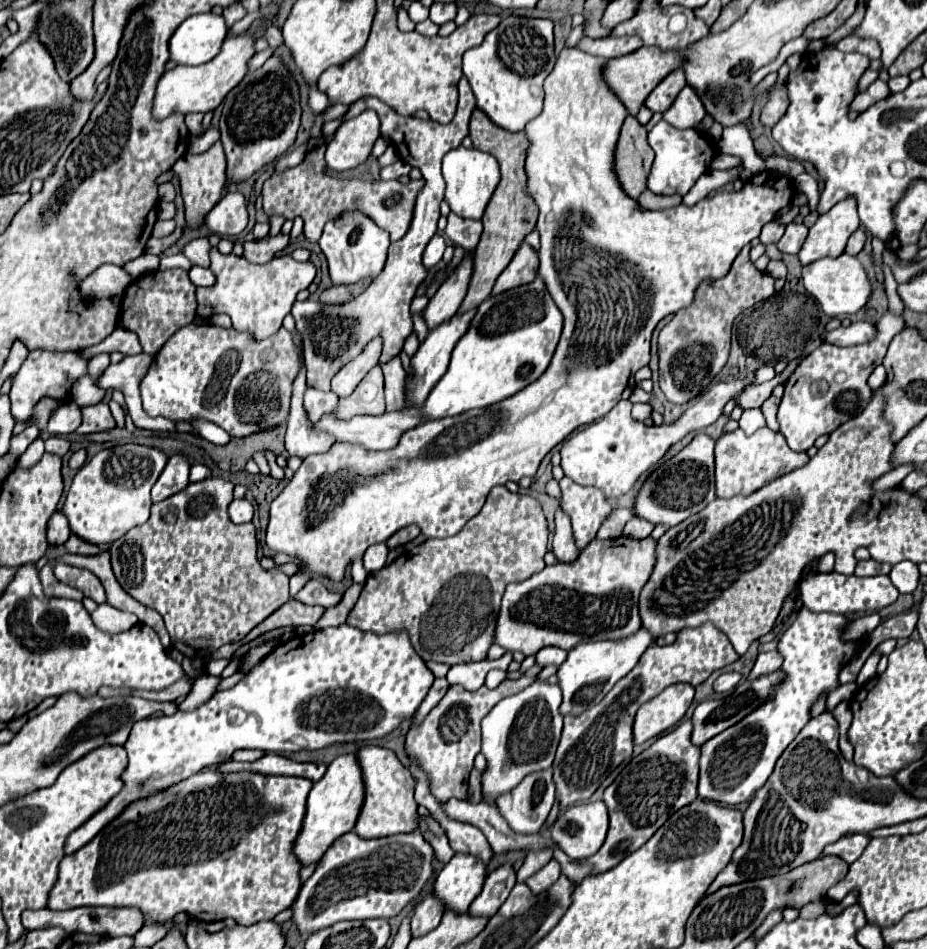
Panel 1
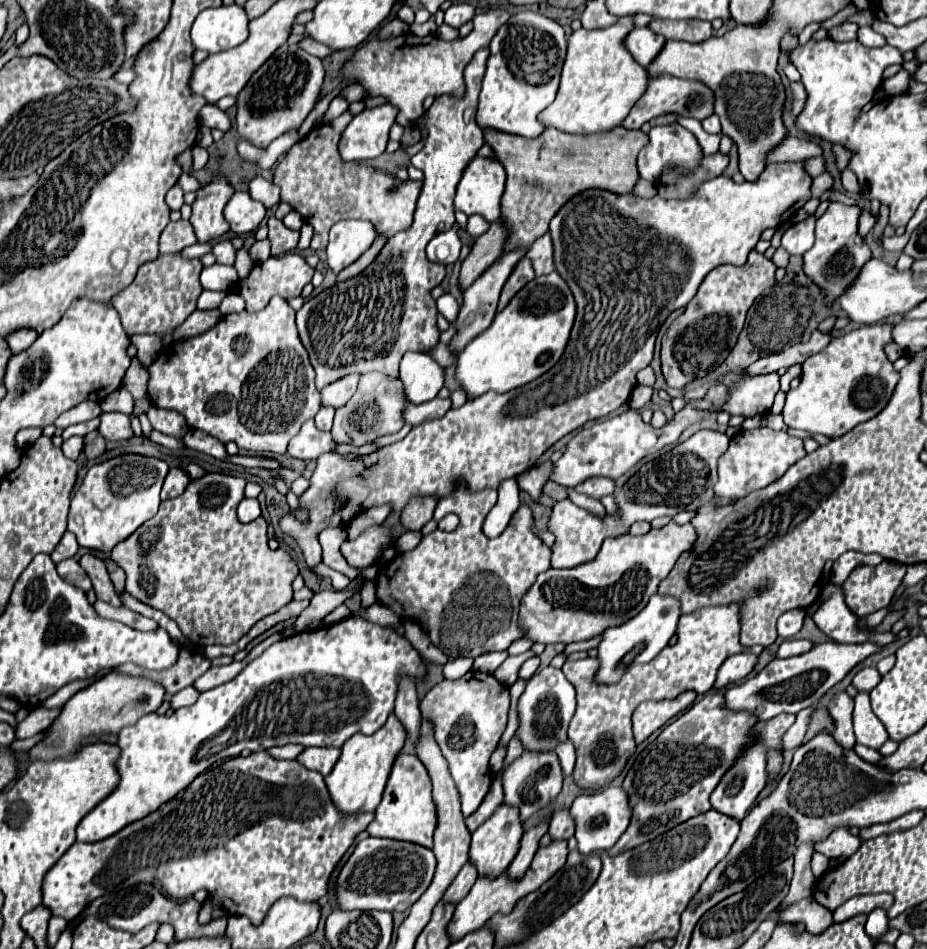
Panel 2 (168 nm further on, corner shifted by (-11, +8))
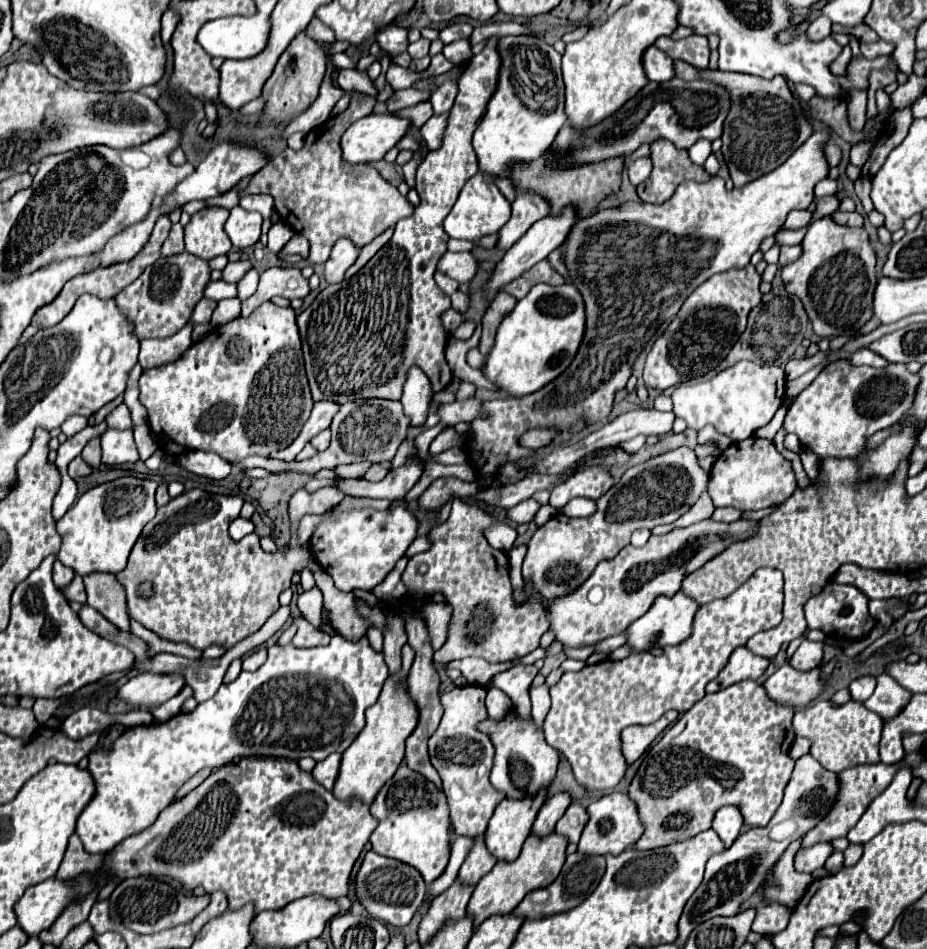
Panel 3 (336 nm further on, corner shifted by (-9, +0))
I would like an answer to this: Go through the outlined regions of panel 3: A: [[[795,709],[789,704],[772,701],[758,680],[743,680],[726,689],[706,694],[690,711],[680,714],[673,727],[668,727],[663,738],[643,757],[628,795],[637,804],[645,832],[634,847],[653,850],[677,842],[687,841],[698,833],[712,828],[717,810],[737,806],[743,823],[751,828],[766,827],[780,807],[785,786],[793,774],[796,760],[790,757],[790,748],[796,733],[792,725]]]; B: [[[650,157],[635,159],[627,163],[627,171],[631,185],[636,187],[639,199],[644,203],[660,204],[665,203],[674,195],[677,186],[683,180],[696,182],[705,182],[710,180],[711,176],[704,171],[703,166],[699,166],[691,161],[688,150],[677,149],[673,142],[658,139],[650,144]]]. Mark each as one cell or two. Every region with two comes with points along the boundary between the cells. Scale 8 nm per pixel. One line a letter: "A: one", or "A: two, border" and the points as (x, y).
A: one
B: two, border (650, 157), (651, 170), (644, 181), (637, 187)

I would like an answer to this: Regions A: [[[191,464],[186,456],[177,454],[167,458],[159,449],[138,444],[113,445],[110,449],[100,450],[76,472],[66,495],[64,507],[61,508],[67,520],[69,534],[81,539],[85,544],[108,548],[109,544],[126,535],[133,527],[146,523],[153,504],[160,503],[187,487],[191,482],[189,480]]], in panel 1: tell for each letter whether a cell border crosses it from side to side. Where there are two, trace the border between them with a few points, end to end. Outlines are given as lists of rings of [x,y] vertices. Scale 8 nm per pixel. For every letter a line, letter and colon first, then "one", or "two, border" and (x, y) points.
A: two, border (167, 458), (150, 490), (150, 500), (153, 503)

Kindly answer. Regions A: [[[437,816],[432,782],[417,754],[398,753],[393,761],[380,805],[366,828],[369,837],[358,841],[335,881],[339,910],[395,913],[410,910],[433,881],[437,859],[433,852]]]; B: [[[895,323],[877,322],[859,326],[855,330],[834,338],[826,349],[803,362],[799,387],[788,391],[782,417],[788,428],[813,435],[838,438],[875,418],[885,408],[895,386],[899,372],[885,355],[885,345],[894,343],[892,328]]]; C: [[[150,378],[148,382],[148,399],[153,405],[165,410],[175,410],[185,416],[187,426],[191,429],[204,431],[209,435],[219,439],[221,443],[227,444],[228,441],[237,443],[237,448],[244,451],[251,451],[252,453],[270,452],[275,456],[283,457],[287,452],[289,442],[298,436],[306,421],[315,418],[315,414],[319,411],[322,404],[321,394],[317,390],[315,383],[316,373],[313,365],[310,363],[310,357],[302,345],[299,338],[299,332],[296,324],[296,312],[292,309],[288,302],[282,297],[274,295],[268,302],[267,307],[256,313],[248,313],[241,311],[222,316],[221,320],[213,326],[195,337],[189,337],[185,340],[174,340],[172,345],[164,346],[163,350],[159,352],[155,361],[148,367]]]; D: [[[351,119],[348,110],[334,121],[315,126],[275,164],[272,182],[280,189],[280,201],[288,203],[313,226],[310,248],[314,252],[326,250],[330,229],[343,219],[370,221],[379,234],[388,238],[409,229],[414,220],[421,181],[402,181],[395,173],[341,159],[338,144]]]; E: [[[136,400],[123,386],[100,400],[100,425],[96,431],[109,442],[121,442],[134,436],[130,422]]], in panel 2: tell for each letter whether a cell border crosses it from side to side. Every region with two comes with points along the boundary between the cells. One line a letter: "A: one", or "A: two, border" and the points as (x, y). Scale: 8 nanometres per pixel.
A: two, border (369, 836), (387, 836), (395, 839), (410, 840), (431, 848)
B: one
C: one
D: one
E: two, border (102, 412), (116, 410), (129, 415)

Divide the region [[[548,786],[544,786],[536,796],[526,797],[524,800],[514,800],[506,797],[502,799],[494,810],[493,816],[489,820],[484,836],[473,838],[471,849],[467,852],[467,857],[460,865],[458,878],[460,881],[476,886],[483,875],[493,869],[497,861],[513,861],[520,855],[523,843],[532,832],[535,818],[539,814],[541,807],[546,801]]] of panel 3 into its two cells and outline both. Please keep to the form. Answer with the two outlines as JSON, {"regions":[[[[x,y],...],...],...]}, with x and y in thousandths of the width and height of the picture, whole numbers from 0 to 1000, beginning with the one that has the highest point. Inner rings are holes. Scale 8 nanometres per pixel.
{"regions":[[[[591,828],[578,839],[565,843],[542,842],[528,864],[522,883],[525,896],[537,907],[553,907],[561,901],[564,888],[574,877],[577,862],[589,844]]],[[[522,881],[512,882],[502,907],[496,911],[494,925],[502,932],[513,934],[519,924],[532,916],[536,907],[525,896]]]]}

